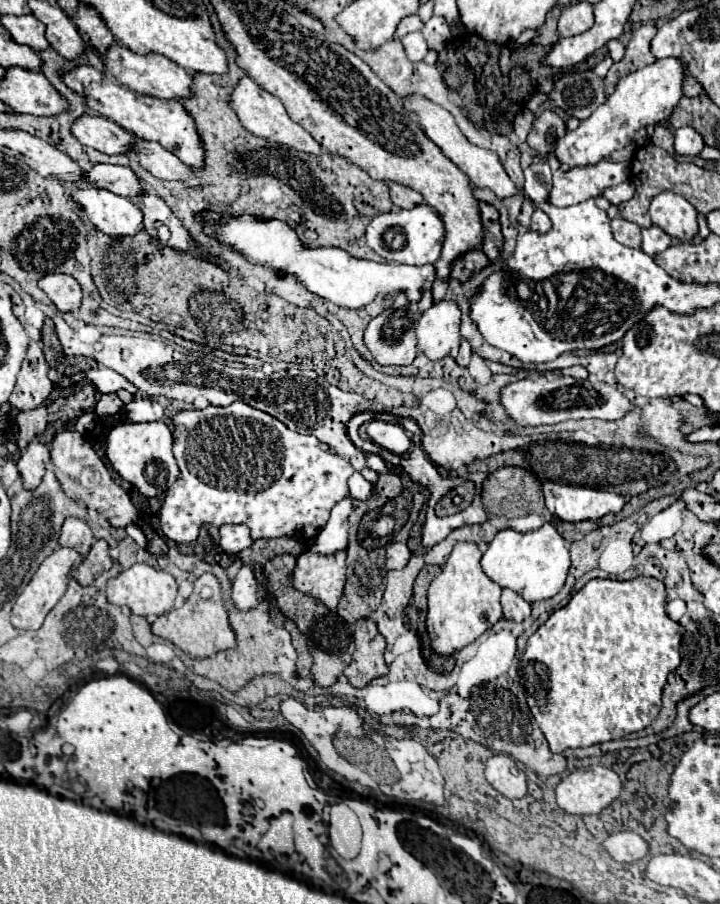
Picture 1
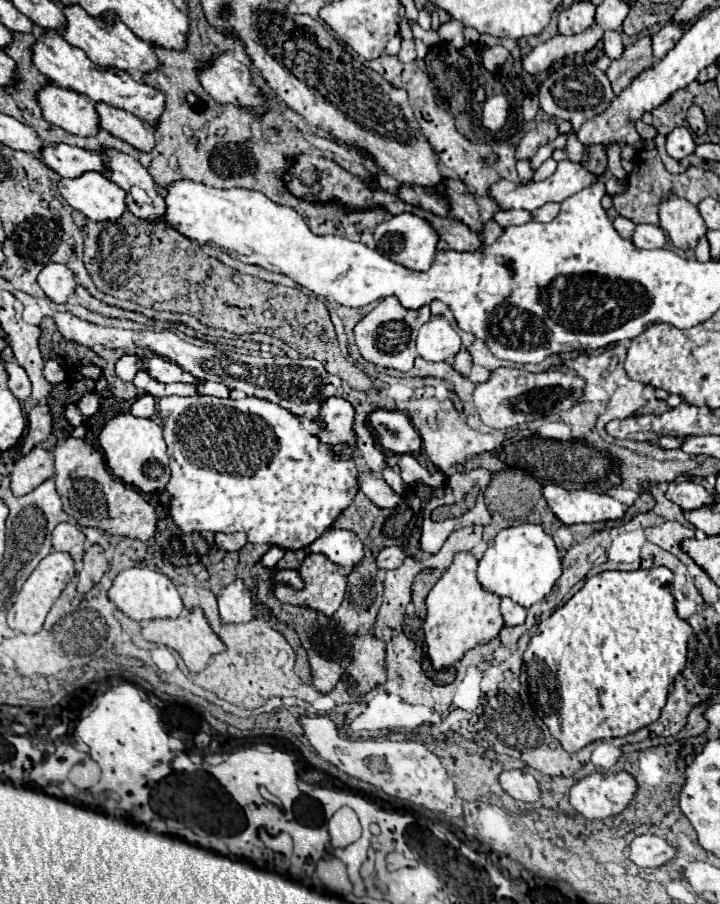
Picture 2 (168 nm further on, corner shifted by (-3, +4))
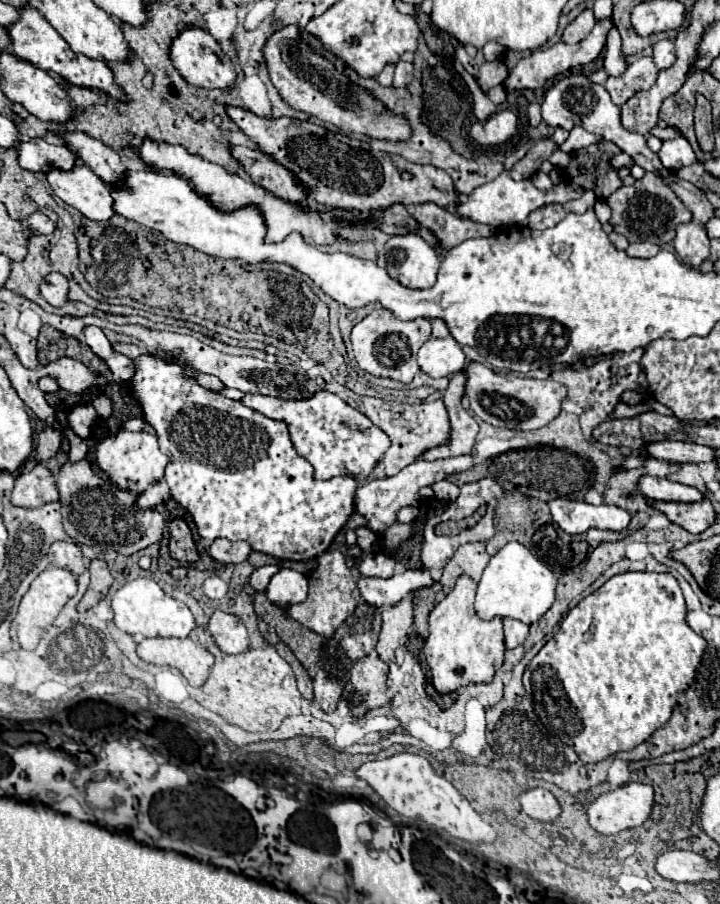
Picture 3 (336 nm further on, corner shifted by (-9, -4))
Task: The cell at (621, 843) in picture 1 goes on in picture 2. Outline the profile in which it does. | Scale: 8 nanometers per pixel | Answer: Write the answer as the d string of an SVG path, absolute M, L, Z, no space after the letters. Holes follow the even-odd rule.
M654 834L638 836L630 844L630 860L640 868L660 868L674 860L676 852L674 846Z

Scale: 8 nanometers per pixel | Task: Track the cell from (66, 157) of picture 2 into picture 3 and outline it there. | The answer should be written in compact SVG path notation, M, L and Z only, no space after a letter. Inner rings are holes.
M28 140L18 144L18 162L24 170L30 172L50 172L50 168L62 168L62 172L70 172L74 164L78 164L78 156L70 152L66 144L48 144L48 140Z

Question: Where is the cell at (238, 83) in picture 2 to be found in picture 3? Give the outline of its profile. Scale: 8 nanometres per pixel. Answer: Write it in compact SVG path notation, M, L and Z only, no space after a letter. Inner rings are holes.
M188 28L188 30L184 30L172 42L172 46L170 46L170 58L172 58L174 66L178 68L178 72L186 78L186 82L192 84L192 86L196 86L196 88L220 88L220 90L228 90L228 88L232 88L232 84L236 80L236 68L234 68L232 60L222 52L218 40L214 40L202 28Z

